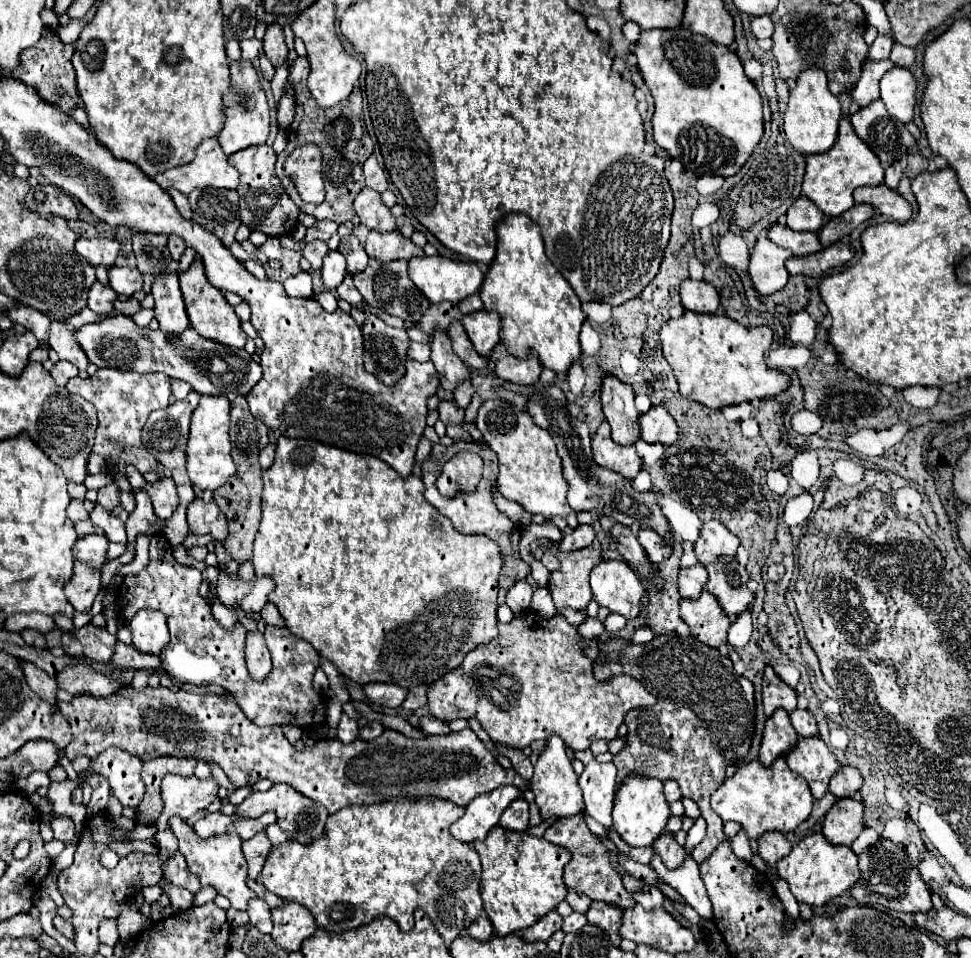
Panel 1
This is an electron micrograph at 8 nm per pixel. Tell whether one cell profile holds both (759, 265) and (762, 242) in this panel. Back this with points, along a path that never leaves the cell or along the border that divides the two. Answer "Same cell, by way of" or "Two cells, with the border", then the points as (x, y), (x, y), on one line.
Same cell, by way of (759, 254)

